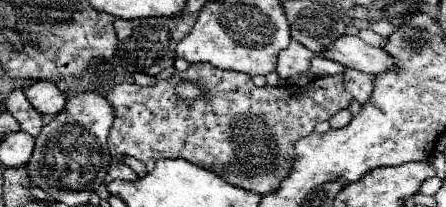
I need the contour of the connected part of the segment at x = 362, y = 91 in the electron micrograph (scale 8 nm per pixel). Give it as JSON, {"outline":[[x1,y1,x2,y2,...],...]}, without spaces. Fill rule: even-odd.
{"outline":[[346,69,344,71,344,87,352,93,352,97,358,103,366,103,372,93,372,75,356,71,356,69]]}

